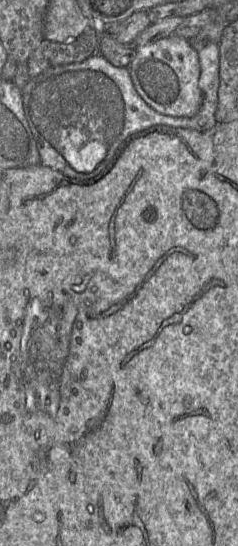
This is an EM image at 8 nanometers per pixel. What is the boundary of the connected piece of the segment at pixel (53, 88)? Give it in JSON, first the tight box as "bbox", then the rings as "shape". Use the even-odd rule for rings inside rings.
{"bbox":[21,43,220,178],"shape":[[[208,43],[198,51],[200,62],[199,88],[203,102],[193,117],[175,117],[161,114],[152,109],[136,91],[128,67],[116,67],[100,54],[95,54],[82,62],[54,66],[31,78],[21,89],[25,116],[36,138],[40,164],[57,170],[70,178],[94,178],[105,172],[126,143],[140,132],[158,125],[173,128],[187,128],[207,131],[218,122],[215,112],[218,106],[220,47]]]}

